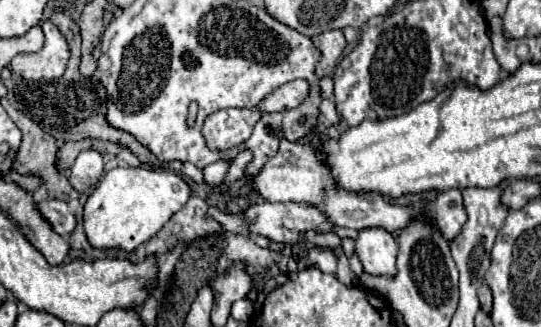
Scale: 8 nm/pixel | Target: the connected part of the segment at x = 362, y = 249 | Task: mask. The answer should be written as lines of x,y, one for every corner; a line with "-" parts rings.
369,227
359,231
355,239
355,251
367,273
395,275
397,243
395,243
395,235
391,235
383,227

